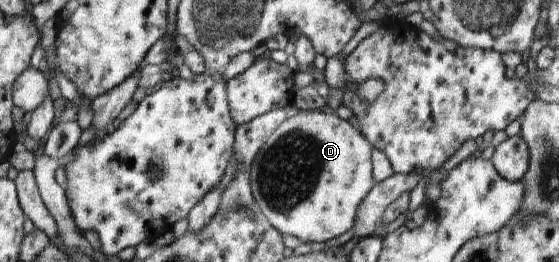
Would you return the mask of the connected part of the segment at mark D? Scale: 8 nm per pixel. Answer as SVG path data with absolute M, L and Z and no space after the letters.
M327 108L308 111L292 110L288 119L284 123L281 123L281 126L277 127L277 130L273 131L273 134L269 139L263 143L263 147L261 147L261 150L257 153L256 159L253 159L253 163L251 163L251 192L254 203L257 203L258 210L266 218L267 224L274 229L277 229L283 237L294 236L295 238L298 238L301 243L309 242L314 246L321 246L326 241L350 231L353 228L353 225L355 225L355 219L357 219L357 207L361 205L361 201L363 201L369 194L369 191L373 189L372 154L372 146L365 140L365 137L358 129L355 129L349 121L340 119L334 111L328 110Z

